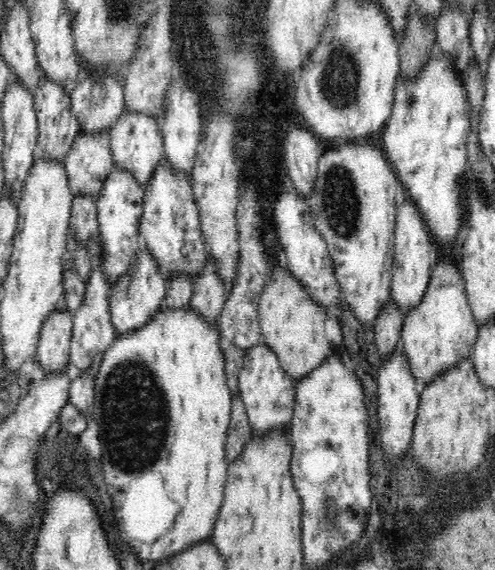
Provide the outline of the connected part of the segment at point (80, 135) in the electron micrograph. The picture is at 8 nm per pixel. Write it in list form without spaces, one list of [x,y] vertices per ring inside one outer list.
[[[79,130],[63,163],[71,193],[89,194],[97,202],[107,176],[115,168],[110,130],[96,133]]]

